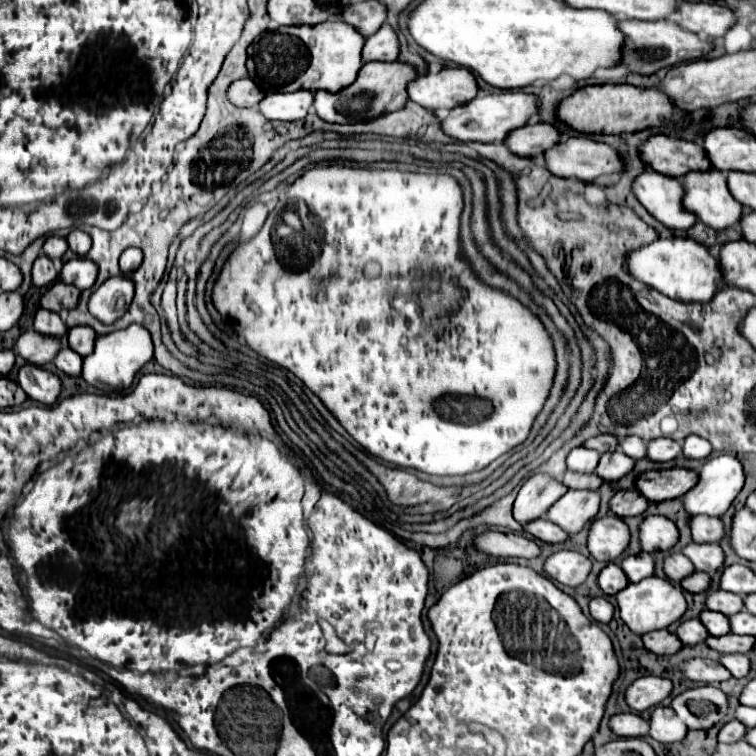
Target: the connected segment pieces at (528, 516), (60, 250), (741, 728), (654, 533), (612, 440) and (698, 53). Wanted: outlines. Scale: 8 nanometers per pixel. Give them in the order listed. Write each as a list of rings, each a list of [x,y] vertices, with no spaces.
[[[537,473],[523,481],[517,499],[513,503],[513,517],[523,525],[527,521],[545,517],[545,511],[565,495],[565,485],[549,475]]]
[[[57,235],[47,237],[47,241],[43,245],[45,255],[49,255],[51,259],[59,259],[65,251],[67,251],[67,241],[63,237],[57,237]]]
[[[733,719],[733,721],[729,721],[729,723],[725,723],[725,725],[721,727],[721,731],[719,731],[717,739],[719,739],[721,743],[733,743],[733,741],[743,739],[745,731],[747,731],[747,729],[745,729],[745,725],[743,725],[743,723],[739,723],[737,719]]]
[[[649,515],[639,525],[641,549],[647,553],[667,551],[677,543],[677,539],[679,539],[679,531],[677,531],[675,523],[667,517]]]
[[[595,435],[595,437],[589,437],[583,445],[587,449],[595,449],[599,453],[607,453],[607,451],[615,451],[617,443],[619,443],[619,439],[615,435]]]
[[[627,19],[627,21],[619,21],[617,29],[625,37],[625,41],[621,45],[621,63],[619,65],[627,67],[631,73],[637,73],[637,75],[651,75],[651,73],[657,73],[659,69],[673,67],[677,63],[685,63],[691,59],[699,59],[711,51],[709,41],[705,41],[689,31],[683,31],[673,21]]]

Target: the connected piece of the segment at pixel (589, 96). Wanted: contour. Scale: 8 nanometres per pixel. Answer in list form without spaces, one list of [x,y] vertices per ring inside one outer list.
[[[587,85],[559,101],[557,105],[557,119],[579,133],[605,133],[605,135],[619,135],[623,131],[641,131],[647,127],[663,125],[663,119],[675,119],[677,123],[685,123],[677,107],[669,103],[665,95],[657,89],[637,89],[633,85]]]

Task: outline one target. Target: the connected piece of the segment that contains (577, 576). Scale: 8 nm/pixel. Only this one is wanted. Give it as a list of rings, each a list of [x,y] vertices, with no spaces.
[[[563,549],[549,555],[543,569],[557,583],[567,585],[567,587],[577,587],[587,579],[591,571],[591,559],[577,551]]]

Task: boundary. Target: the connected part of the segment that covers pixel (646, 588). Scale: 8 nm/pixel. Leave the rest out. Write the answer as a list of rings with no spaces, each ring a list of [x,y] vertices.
[[[647,577],[639,583],[627,585],[623,591],[617,593],[617,605],[621,619],[637,635],[643,635],[653,629],[665,629],[671,623],[679,621],[681,615],[687,611],[687,603],[681,587],[675,587],[667,579],[659,579],[659,577]]]

